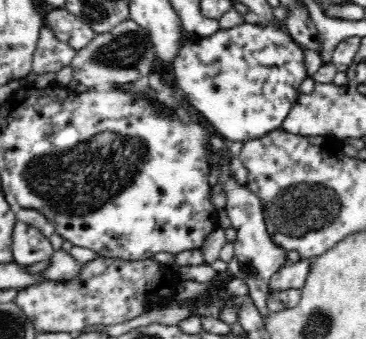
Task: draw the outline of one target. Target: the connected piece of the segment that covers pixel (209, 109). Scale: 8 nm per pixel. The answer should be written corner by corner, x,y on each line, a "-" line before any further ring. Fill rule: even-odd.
244,21
231,28
220,28
212,35
192,36
186,41
173,61
174,83
184,91
190,105
218,130
221,140
244,143
282,129
283,119
301,94
300,85
309,77
302,48
281,26

